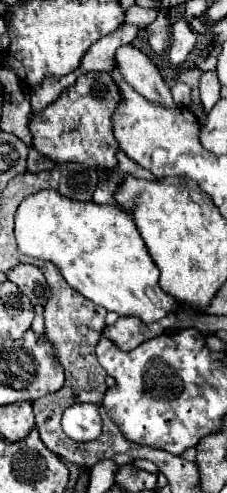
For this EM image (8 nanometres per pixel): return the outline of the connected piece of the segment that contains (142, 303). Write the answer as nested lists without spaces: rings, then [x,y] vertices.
[[[40,190],[26,200],[16,210],[16,240],[18,248],[26,256],[34,256],[40,260],[50,260],[58,266],[64,280],[82,296],[92,300],[94,304],[106,308],[108,312],[116,312],[118,316],[136,316],[142,322],[150,324],[162,320],[168,312],[178,312],[182,302],[166,294],[158,286],[158,266],[152,262],[146,244],[134,224],[134,220],[114,208],[114,206],[98,206],[94,202],[76,202],[62,198],[54,190]]]

